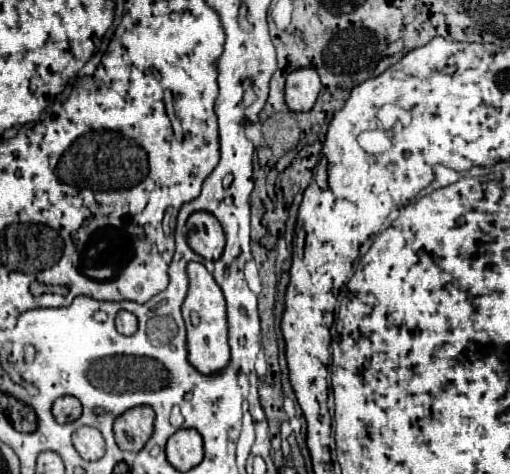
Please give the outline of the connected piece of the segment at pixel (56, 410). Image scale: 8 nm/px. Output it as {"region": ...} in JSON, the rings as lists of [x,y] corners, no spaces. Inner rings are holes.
{"region":[[[61,396],[61,398],[57,398],[55,404],[53,404],[53,416],[61,424],[77,420],[81,416],[81,404],[79,404],[79,400],[73,398],[73,396]]]}

